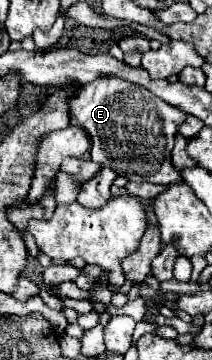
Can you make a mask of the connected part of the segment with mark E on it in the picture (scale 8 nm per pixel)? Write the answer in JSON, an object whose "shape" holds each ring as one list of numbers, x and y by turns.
{"shape":[[114,76,84,84,78,96,70,100,70,122,88,132,92,140,92,160,102,166,110,166,116,174,126,176,132,182,164,186,182,182,180,172,176,172,170,162,170,152,178,124,184,122,184,118,186,114,182,110,166,104,150,90]]}

